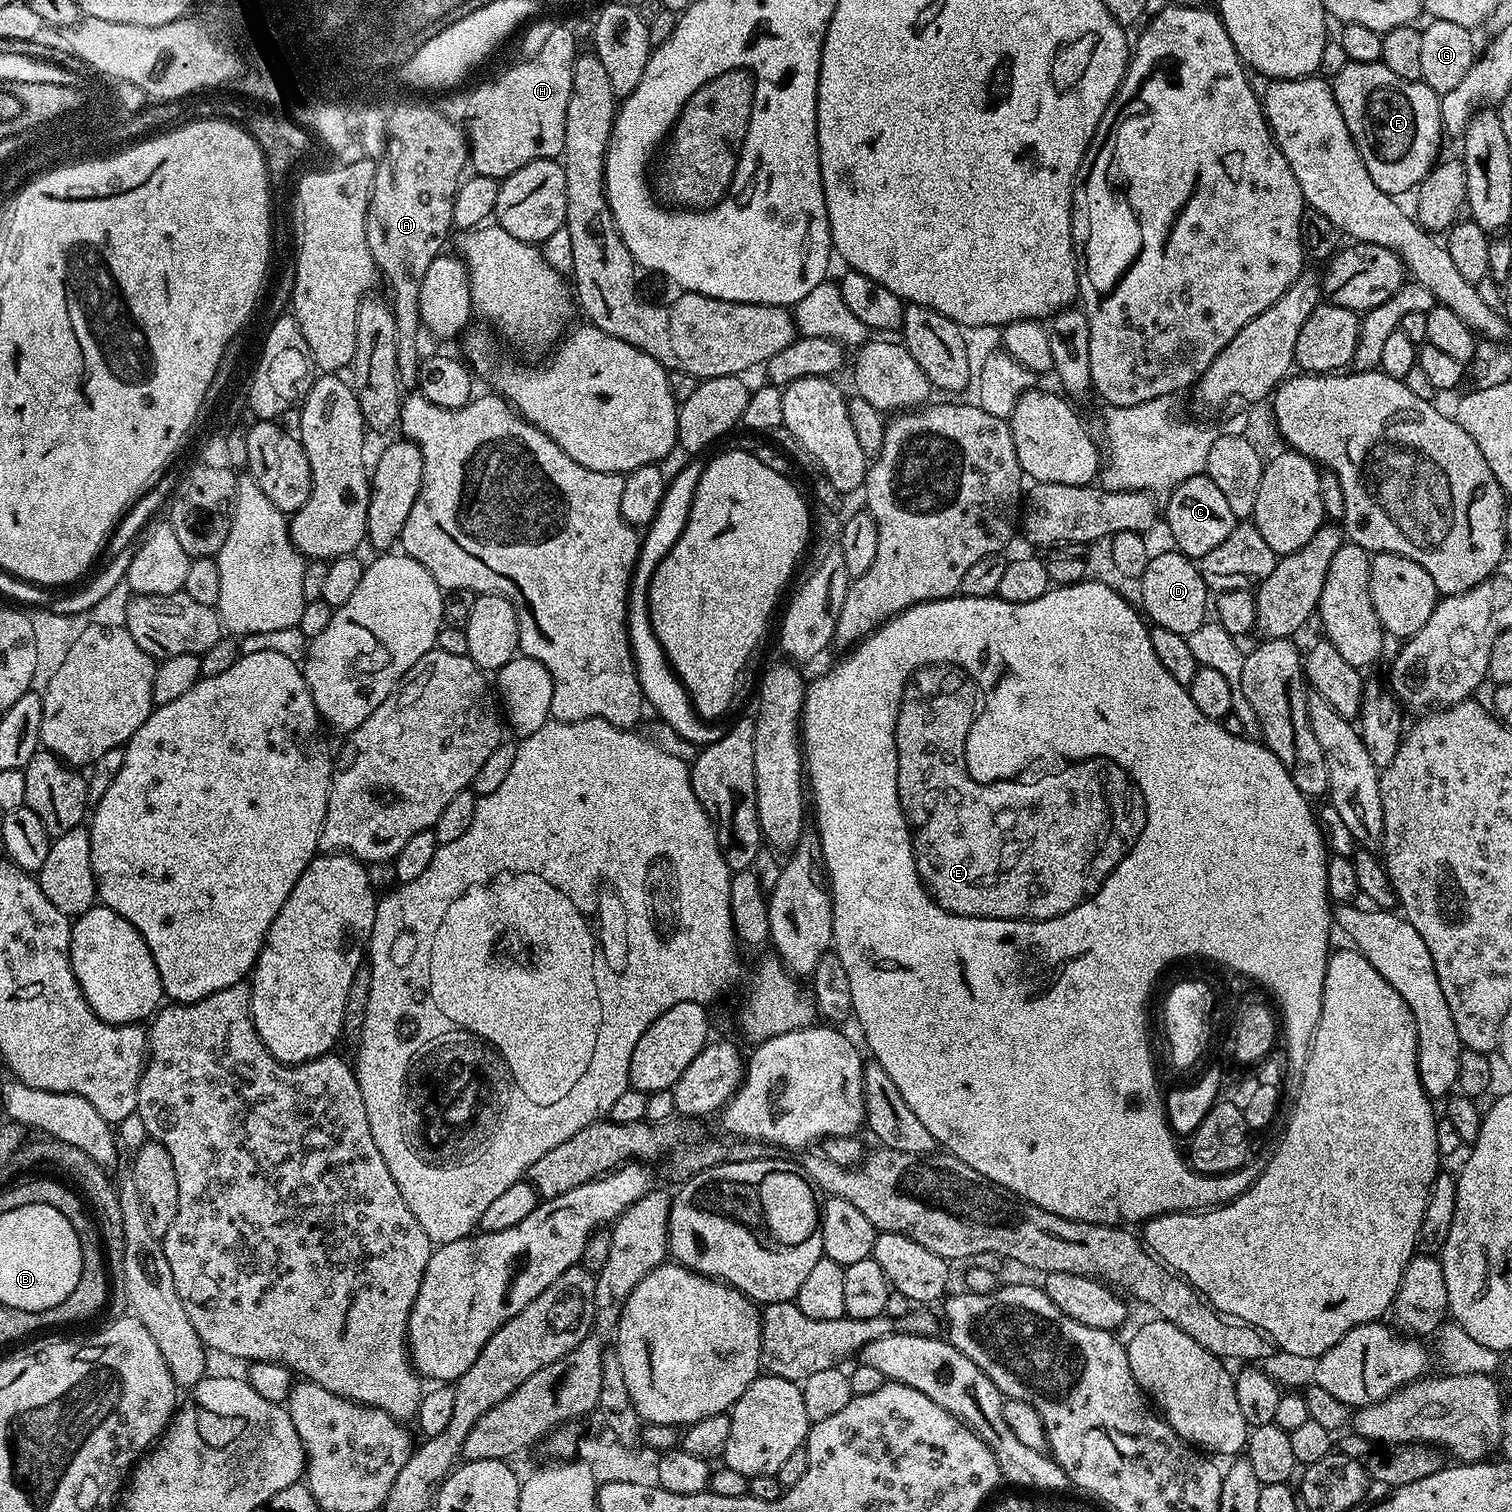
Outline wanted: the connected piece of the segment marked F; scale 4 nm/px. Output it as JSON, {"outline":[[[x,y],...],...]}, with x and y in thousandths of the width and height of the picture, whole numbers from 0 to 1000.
{"outline":[[[892,42],[887,46],[881,56],[881,61],[884,63],[885,73],[888,73],[888,78],[890,78],[890,83],[901,102],[901,107],[903,107],[903,112],[906,112],[906,118],[909,118],[909,123],[911,126],[925,130],[926,127],[933,128],[939,120],[950,108],[952,101],[952,63],[948,58],[939,53],[925,52],[915,42]]]}

